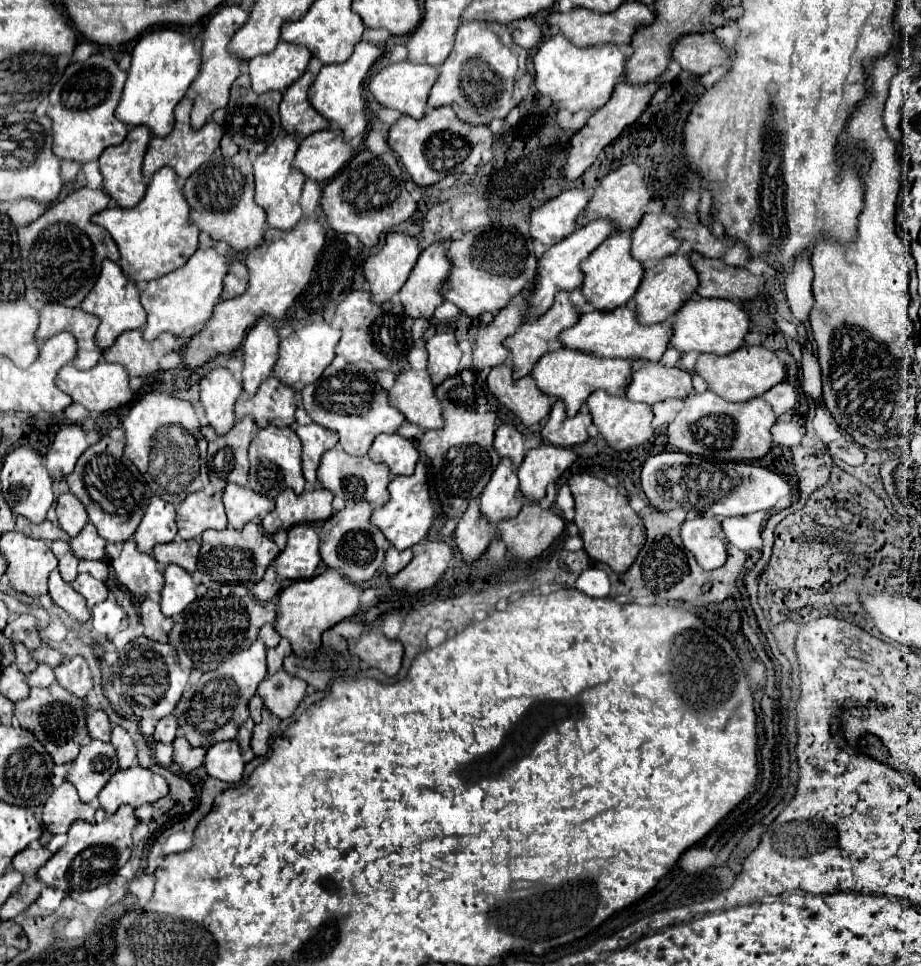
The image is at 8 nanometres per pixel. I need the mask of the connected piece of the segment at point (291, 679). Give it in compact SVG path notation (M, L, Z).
M279 670L259 684L257 694L263 698L267 710L271 710L279 718L289 718L299 706L299 702L305 698L305 690L307 684L301 678Z

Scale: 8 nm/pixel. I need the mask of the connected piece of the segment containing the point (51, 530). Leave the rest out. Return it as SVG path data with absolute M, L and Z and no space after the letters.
M17 516L17 530L29 538L41 538L41 540L65 540L69 542L69 534L63 532L57 524L45 520L41 524L33 524L23 516Z

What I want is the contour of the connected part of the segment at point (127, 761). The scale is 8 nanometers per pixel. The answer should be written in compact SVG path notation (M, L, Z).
M115 726L115 728L113 728L111 744L113 744L115 750L117 750L119 766L121 766L121 768L133 766L133 760L135 760L135 756L137 756L137 748L135 748L131 736L127 736L127 732L123 732L121 726Z

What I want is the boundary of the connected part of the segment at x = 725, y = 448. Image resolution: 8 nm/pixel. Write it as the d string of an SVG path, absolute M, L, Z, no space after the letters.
M707 390L703 394L687 396L683 408L677 412L675 420L667 426L669 444L677 450L687 454L699 456L717 456L721 460L755 460L763 458L773 440L771 440L771 426L775 424L777 416L773 408L763 398L753 398L743 404L733 404L717 396L715 392Z

